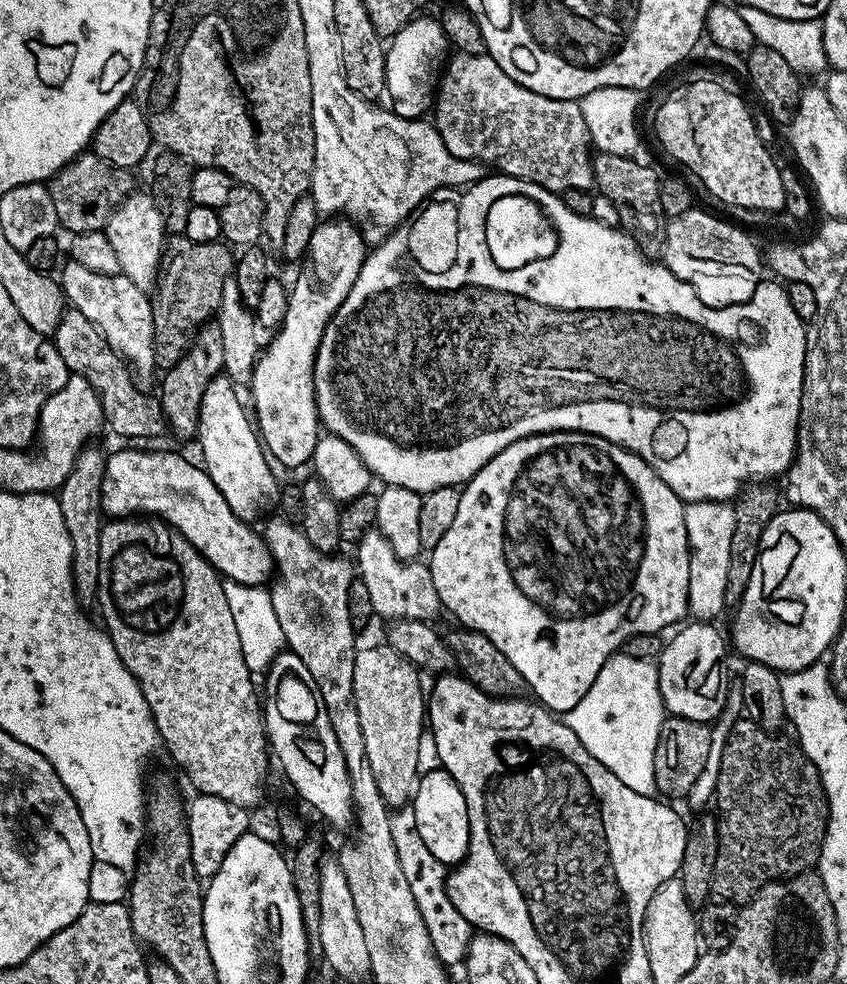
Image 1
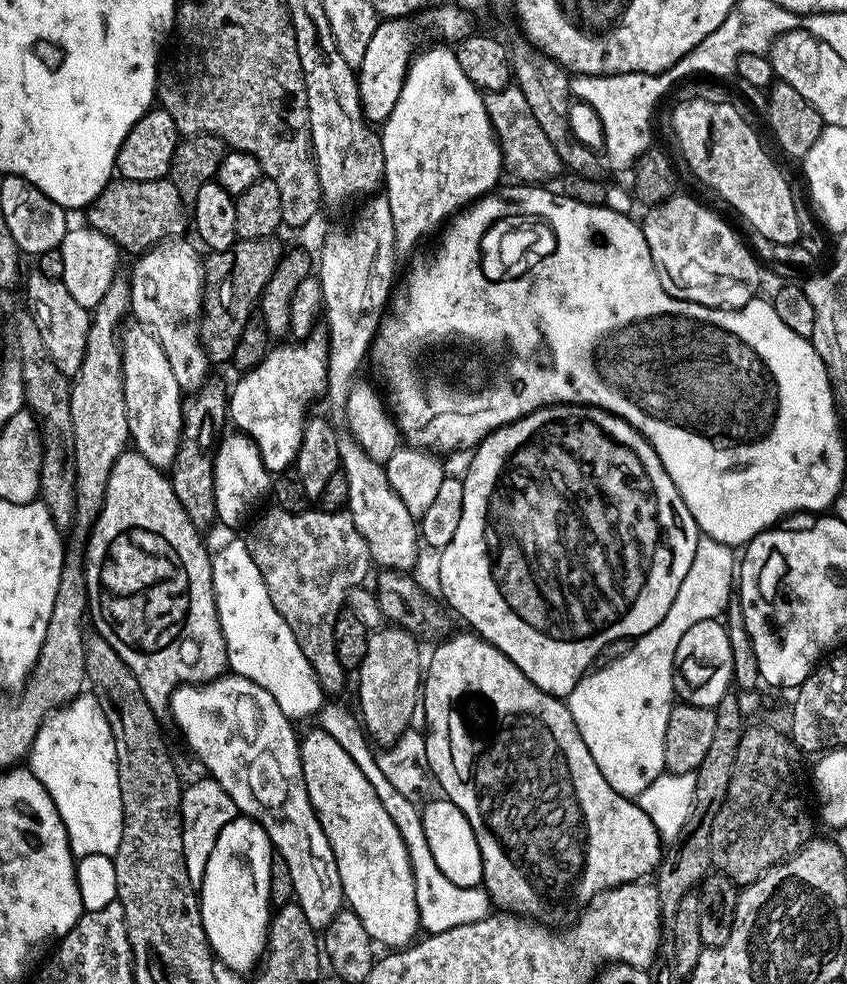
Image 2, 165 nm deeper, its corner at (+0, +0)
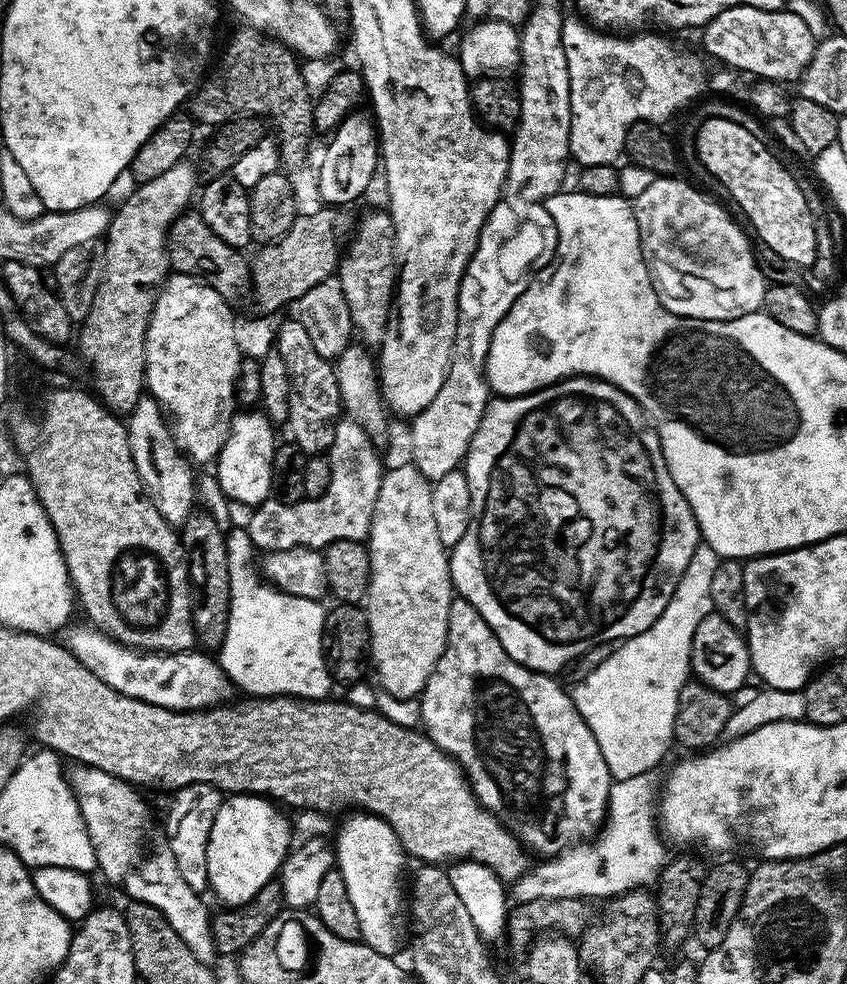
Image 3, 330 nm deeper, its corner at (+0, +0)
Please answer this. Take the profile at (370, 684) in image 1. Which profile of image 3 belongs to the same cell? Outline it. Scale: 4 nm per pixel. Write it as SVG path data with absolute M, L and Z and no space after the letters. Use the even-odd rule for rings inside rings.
M412 462L390 467L383 473L373 520L366 539L371 574L368 576L366 611L370 638L372 639L372 662L374 676L396 700L419 697L423 692L438 658L444 653L448 637L450 606L454 599L452 575L448 569L449 553L434 523L434 510L430 503L432 484L423 477Z

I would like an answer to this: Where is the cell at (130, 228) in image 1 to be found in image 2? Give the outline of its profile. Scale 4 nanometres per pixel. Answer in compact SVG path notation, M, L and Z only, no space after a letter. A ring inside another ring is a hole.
M169 238L149 248L139 257L140 260L130 271L132 286L131 315L143 324L152 337L162 346L162 354L166 354L170 362L170 370L174 370L174 379L181 390L195 390L209 379L210 361L200 345L200 309L204 306L204 266L201 253L196 253L197 245L188 238Z

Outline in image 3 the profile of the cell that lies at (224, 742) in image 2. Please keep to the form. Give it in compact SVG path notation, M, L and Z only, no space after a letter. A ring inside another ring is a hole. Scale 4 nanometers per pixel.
M69 627L66 647L76 655L78 662L82 662L82 666L86 666L86 670L90 670L90 674L98 674L106 686L114 686L114 690L130 698L138 698L142 702L150 702L175 712L198 712L202 708L215 708L229 699L230 681L220 669L219 663L213 657L212 660L208 657L211 655L200 650L167 654L141 652L127 648L95 627L87 627Z

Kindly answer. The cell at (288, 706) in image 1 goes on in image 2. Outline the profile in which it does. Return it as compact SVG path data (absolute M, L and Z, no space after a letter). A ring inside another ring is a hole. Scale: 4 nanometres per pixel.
M319 730L308 732L305 736L303 733L300 740L300 761L312 809L330 842L330 850L334 850L347 907L358 914L358 918L362 918L366 934L370 934L377 945L385 944L385 949L388 950L408 947L421 931L420 915L414 898L414 874L406 854L406 844L402 842L402 834L398 834L398 826L394 826L394 818L386 814L382 802L378 802L378 794L374 794L370 782L366 782L366 774L354 766L354 758L350 758L350 754L346 754L346 750L342 750L342 746L330 738L330 734Z

